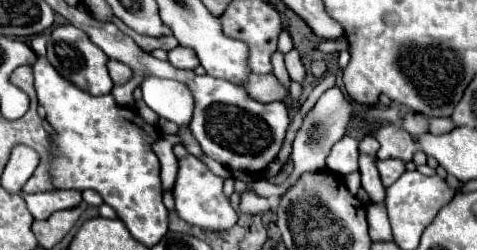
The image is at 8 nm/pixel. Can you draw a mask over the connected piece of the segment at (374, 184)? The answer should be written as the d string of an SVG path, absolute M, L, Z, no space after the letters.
M360 152L358 164L360 164L360 174L362 174L362 188L368 192L370 202L380 204L386 196L386 188L382 186L382 180L376 168L376 158L370 158L368 154Z

